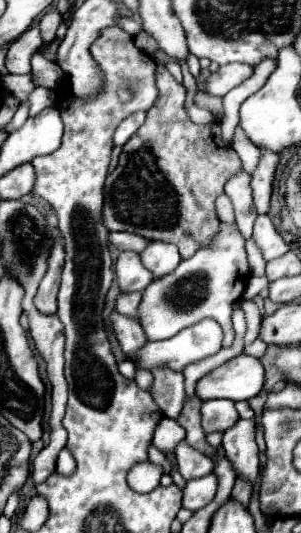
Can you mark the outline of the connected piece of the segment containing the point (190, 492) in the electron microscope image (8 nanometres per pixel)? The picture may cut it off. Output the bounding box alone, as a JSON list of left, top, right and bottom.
[183,474,219,512]

